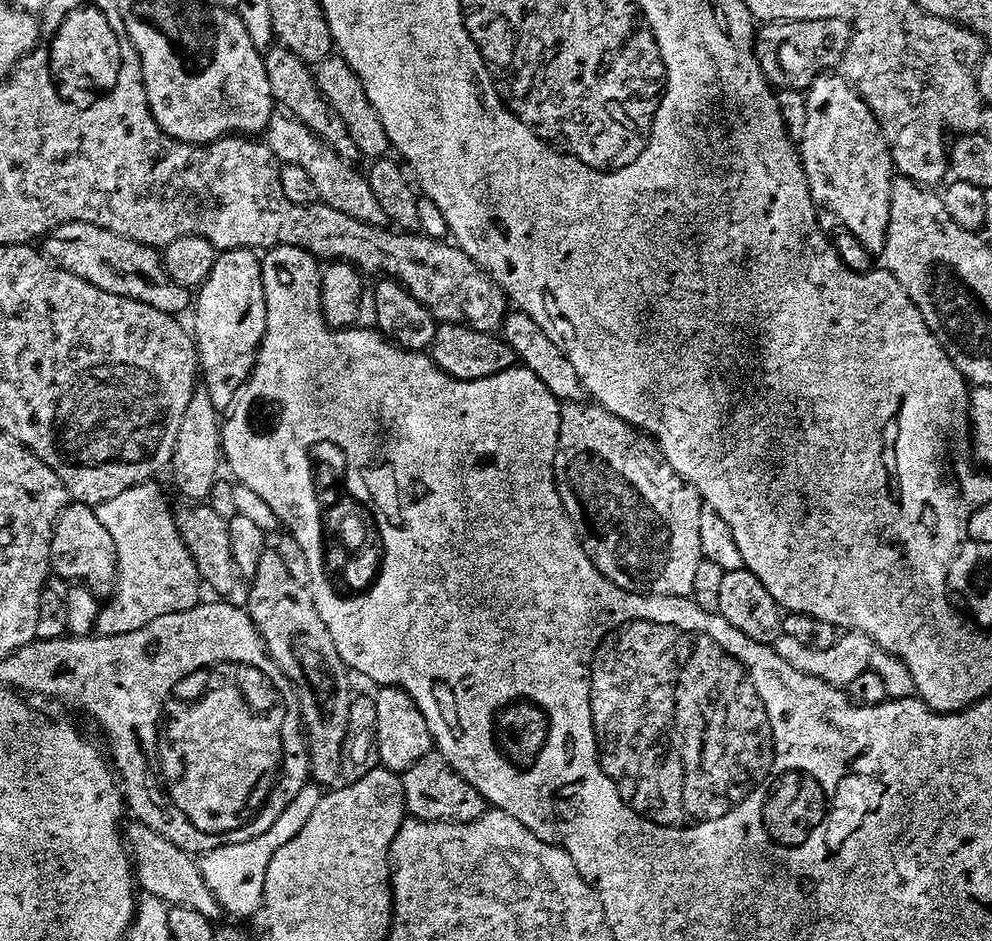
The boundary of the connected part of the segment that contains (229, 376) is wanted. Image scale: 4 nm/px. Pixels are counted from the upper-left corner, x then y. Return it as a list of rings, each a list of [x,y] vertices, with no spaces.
[[[230,248],[221,251],[217,255],[213,268],[210,269],[210,274],[206,278],[206,282],[200,285],[194,296],[194,309],[196,308],[196,317],[192,320],[192,328],[190,324],[190,332],[196,342],[196,358],[198,361],[198,372],[202,377],[202,387],[210,394],[210,402],[214,404],[218,410],[231,409],[233,402],[236,400],[236,395],[240,393],[240,388],[252,375],[252,368],[256,365],[256,352],[260,349],[260,343],[264,337],[266,330],[266,290],[262,286],[262,270],[260,269],[261,257],[257,255],[251,248]]]

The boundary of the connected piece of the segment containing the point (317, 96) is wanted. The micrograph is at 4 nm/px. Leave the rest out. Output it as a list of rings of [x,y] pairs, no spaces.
[[[273,43],[267,52],[263,53],[264,65],[266,66],[266,78],[270,78],[270,90],[273,101],[280,104],[287,115],[293,116],[298,122],[302,122],[308,129],[320,139],[338,158],[349,162],[356,162],[361,159],[358,146],[354,146],[354,138],[350,138],[350,130],[342,123],[342,118],[334,114],[334,110],[322,98],[322,94],[316,85],[316,77],[313,69],[298,54],[286,50],[280,44]]]

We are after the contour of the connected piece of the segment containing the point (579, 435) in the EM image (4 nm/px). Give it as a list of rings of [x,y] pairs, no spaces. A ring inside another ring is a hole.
[[[564,402],[560,405],[560,429],[558,430],[558,446],[552,463],[552,477],[556,480],[556,489],[560,495],[560,505],[564,507],[564,513],[570,518],[574,526],[576,536],[580,544],[586,550],[590,562],[599,570],[605,578],[619,588],[625,588],[627,592],[647,593],[649,590],[653,596],[682,596],[691,597],[694,590],[694,574],[698,571],[698,562],[701,560],[700,543],[698,542],[698,514],[702,507],[702,501],[698,490],[690,486],[680,477],[666,462],[662,450],[655,440],[646,432],[641,432],[633,424],[626,423],[622,418],[610,414],[595,402]]]

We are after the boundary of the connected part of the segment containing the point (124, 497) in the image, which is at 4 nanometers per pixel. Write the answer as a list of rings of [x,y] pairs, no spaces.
[[[153,481],[136,484],[130,490],[110,498],[104,503],[95,505],[98,520],[108,530],[114,540],[116,552],[116,586],[113,595],[102,607],[97,616],[95,631],[99,635],[130,633],[139,627],[161,617],[162,614],[181,612],[190,609],[200,602],[202,581],[197,574],[193,559],[190,558],[185,544],[177,530],[175,515],[169,510],[168,504]]]

